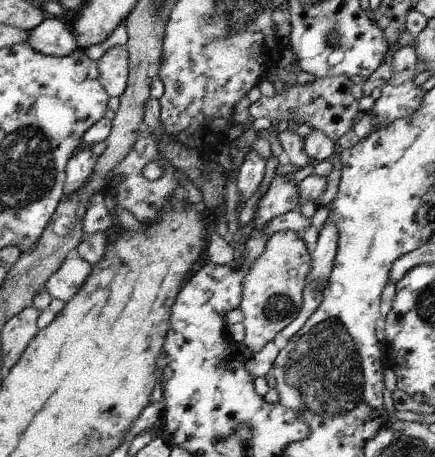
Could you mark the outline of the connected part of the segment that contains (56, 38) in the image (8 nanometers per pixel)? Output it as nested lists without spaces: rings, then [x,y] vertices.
[[[53,17],[44,21],[31,30],[27,44],[39,54],[63,57],[77,50],[77,42],[69,26]]]

